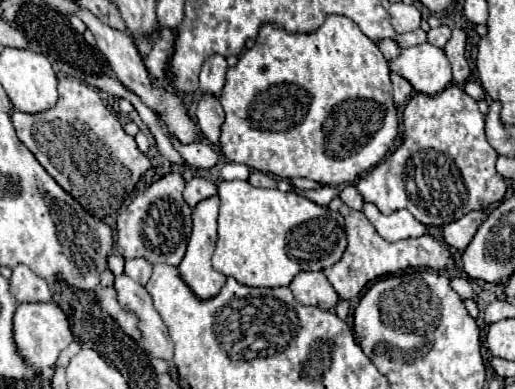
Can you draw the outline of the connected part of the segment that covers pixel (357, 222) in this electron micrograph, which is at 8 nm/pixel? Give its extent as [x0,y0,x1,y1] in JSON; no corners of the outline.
[323,198,455,300]

